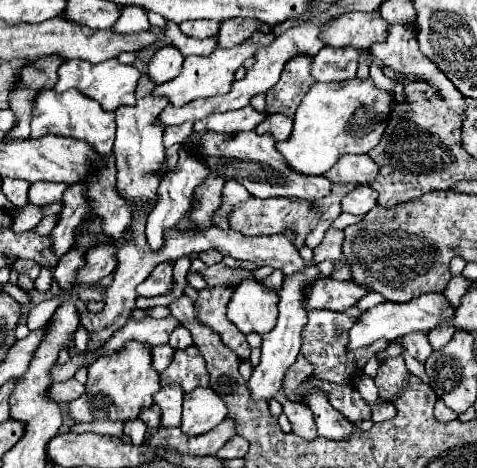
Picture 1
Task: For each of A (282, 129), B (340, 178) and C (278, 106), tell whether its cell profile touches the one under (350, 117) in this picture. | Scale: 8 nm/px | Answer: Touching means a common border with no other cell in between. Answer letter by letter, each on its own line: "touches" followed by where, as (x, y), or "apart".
A: touches (289, 133)
B: touches (342, 156)
C: touches (302, 98)

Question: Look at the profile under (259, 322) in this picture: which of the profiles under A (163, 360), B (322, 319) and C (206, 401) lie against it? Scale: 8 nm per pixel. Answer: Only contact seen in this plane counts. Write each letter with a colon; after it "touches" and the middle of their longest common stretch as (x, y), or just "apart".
A: apart
B: apart
C: apart

